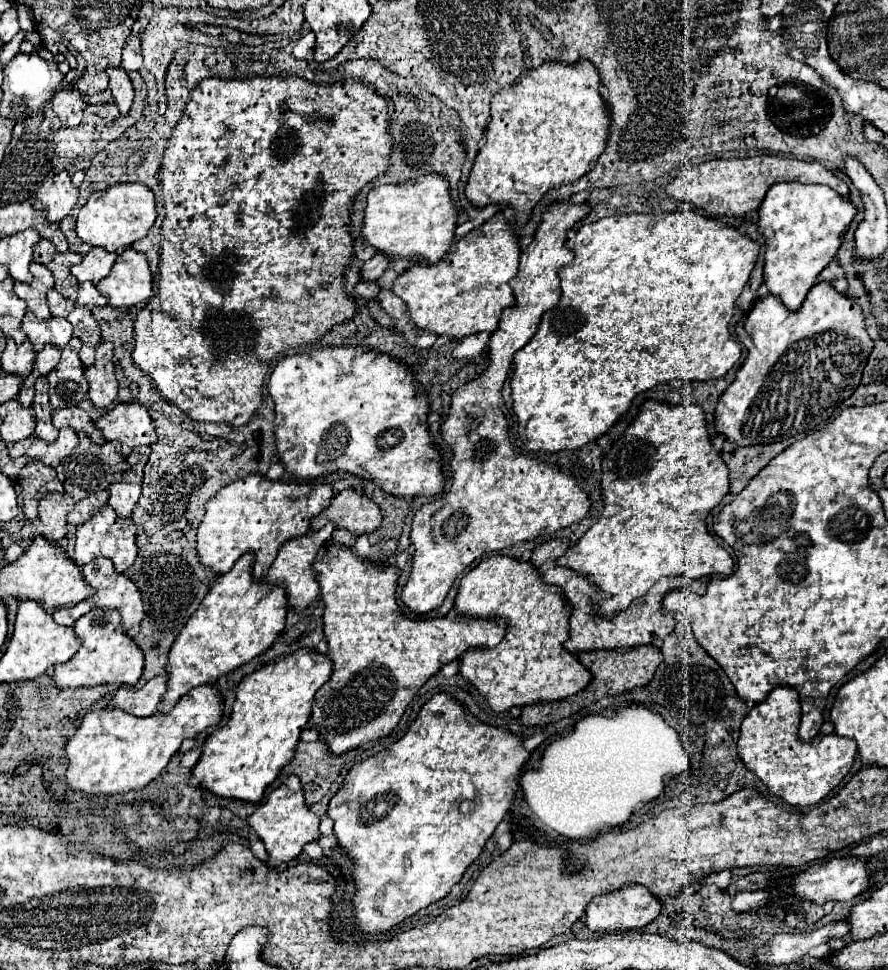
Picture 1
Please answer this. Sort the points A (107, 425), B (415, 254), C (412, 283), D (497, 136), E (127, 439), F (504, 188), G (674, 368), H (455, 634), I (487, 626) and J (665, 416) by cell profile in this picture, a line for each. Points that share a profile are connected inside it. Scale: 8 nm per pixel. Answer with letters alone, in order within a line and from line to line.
A E
B
C
D F
G
H I
J

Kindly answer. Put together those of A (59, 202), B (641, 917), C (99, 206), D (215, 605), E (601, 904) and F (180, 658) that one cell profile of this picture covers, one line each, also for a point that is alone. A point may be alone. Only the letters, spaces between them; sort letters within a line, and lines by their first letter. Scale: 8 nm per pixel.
A
B E
C
D F

